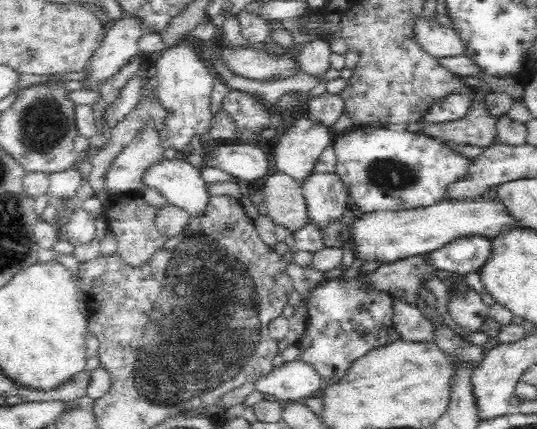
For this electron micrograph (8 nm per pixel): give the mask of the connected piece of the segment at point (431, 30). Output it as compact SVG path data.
M420 17L415 24L415 33L419 45L436 59L462 55L466 48L456 29L442 26L432 18Z

